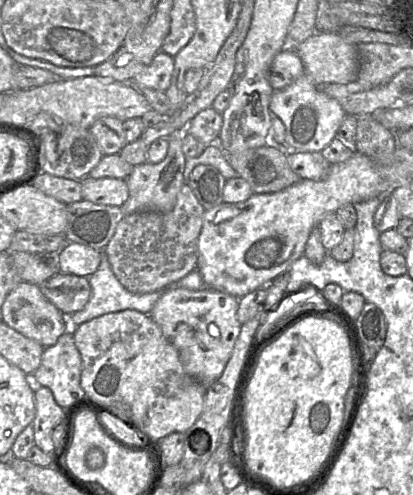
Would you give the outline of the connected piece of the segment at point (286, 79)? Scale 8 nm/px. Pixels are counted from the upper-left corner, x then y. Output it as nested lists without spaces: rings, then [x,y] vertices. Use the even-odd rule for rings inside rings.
[[[282,50],[268,70],[268,81],[274,90],[283,89],[306,73],[300,56],[293,50]]]

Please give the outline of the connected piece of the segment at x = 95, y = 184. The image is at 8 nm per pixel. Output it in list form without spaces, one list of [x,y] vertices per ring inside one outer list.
[[[90,178],[81,180],[82,200],[99,205],[122,206],[129,197],[126,179],[120,178]]]

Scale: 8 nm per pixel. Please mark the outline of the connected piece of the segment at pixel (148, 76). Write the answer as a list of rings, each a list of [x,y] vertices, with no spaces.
[[[163,50],[159,51],[152,61],[138,74],[136,74],[129,82],[121,83],[130,83],[135,87],[147,87],[153,90],[158,90],[165,92],[170,85],[173,70],[174,70],[174,57]]]

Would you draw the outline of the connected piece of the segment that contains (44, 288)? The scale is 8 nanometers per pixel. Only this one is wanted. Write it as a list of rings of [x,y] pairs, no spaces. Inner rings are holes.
[[[60,271],[40,284],[39,288],[63,314],[73,314],[82,310],[91,296],[88,277]]]

